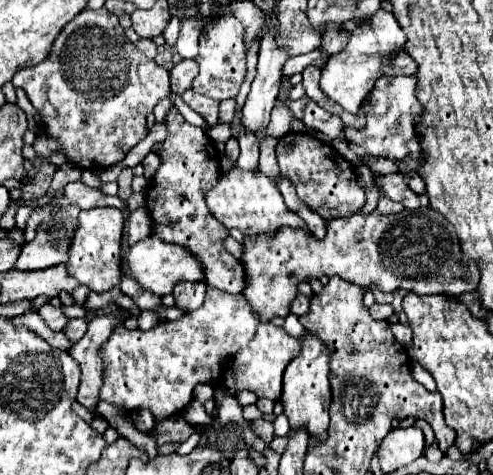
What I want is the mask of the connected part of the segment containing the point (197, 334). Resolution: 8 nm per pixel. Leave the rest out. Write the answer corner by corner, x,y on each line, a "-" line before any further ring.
207,285
203,307
185,313
177,321
161,321
149,331
131,331
119,323
99,347
105,379
101,399
125,411
147,407
155,419
179,415
191,403
197,383
219,381
221,363
255,337
259,323
257,313
243,295
231,295
211,285

